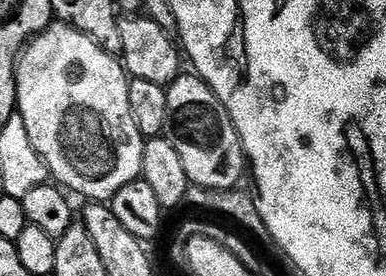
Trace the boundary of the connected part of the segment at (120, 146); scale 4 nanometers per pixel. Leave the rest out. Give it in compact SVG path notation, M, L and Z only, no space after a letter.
M55 21L23 49L16 63L16 73L16 112L24 120L24 128L28 128L28 140L32 140L32 148L36 148L38 157L46 161L55 183L61 184L67 191L75 190L90 198L86 200L109 200L128 184L142 178L146 142L140 128L136 128L132 104L128 100L131 79L115 55L97 46L76 27Z

